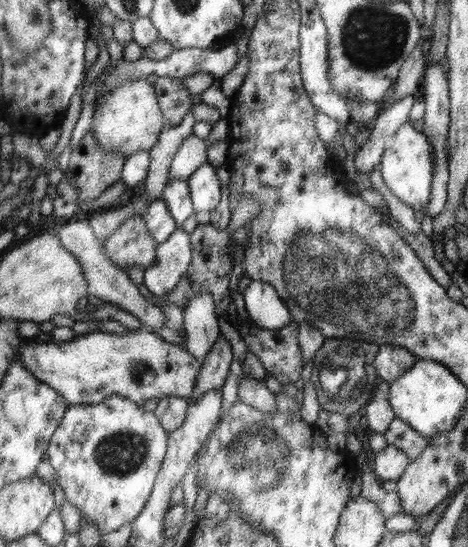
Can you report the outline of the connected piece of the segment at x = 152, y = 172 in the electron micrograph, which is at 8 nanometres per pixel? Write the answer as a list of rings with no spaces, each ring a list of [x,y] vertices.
[[[190,112],[179,124],[171,125],[167,122],[162,128],[157,144],[148,150],[150,163],[147,178],[144,180],[147,199],[155,201],[162,197],[163,190],[170,181],[173,157],[183,141],[193,135],[193,126],[196,122],[196,118]]]

